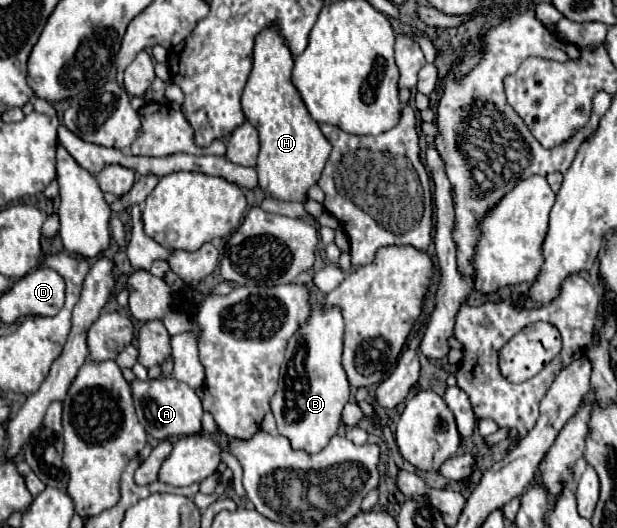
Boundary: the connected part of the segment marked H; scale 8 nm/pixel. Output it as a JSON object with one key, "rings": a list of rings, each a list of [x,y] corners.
{"rings":[[[274,25],[264,29],[256,37],[254,65],[242,93],[242,111],[260,135],[256,165],[260,189],[278,201],[304,203],[308,199],[308,189],[316,185],[322,175],[332,145],[322,135],[320,125],[310,117],[298,89],[294,87],[290,79],[292,65],[294,59],[278,35],[278,29]]]}

